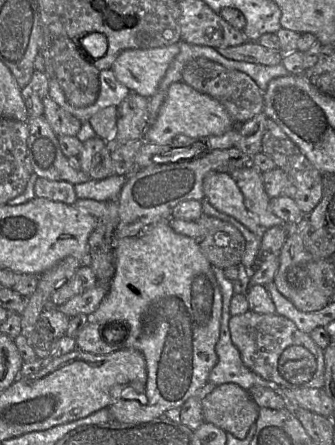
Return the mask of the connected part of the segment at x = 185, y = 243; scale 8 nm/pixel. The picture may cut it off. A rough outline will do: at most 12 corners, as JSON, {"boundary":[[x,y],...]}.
{"boundary":[[161,219],[115,241],[89,321],[140,351],[141,399],[113,421],[181,407],[218,357],[222,293],[196,239]]}

